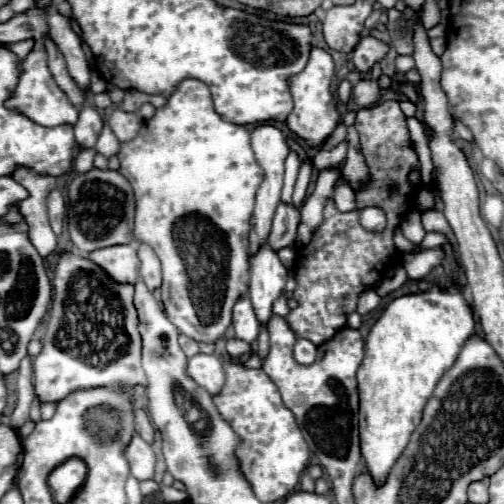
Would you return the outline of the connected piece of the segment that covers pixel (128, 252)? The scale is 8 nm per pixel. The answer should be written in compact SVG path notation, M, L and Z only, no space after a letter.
M133 243L91 251L87 259L99 265L115 283L133 285L139 277L139 257L137 257L137 247Z

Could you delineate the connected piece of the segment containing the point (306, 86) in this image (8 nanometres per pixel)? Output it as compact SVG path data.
M315 47L311 51L311 59L309 59L307 67L301 73L297 73L297 75L293 75L289 79L295 107L293 107L291 115L287 117L287 127L289 127L291 133L295 133L299 139L303 139L309 147L323 145L331 137L331 133L335 131L335 127L341 121L341 113L339 113L339 107L337 107L337 101L335 101L335 97L331 93L333 73L335 73L333 57L327 51Z

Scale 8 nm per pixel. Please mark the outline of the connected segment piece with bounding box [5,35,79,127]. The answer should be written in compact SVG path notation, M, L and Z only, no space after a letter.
M35 35L33 39L33 49L27 53L25 59L19 61L19 69L21 69L21 75L19 75L19 83L15 87L15 91L11 93L11 97L7 99L5 107L15 111L15 113L21 113L25 115L27 119L43 125L43 127L57 127L57 125L75 125L77 117L79 117L79 111L71 105L71 101L67 99L67 95L57 87L49 67L47 67L47 51L45 51L45 45L43 45L43 39Z

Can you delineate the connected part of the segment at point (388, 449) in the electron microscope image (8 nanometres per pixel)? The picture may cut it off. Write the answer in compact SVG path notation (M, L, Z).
M437 285L425 293L405 295L393 299L377 323L371 327L365 339L365 359L357 371L357 391L359 391L359 441L365 471L373 477L377 485L383 485L391 467L405 451L411 433L421 423L421 413L429 401L435 385L443 373L455 363L465 341L475 333L475 321L469 301L457 293L449 295Z

